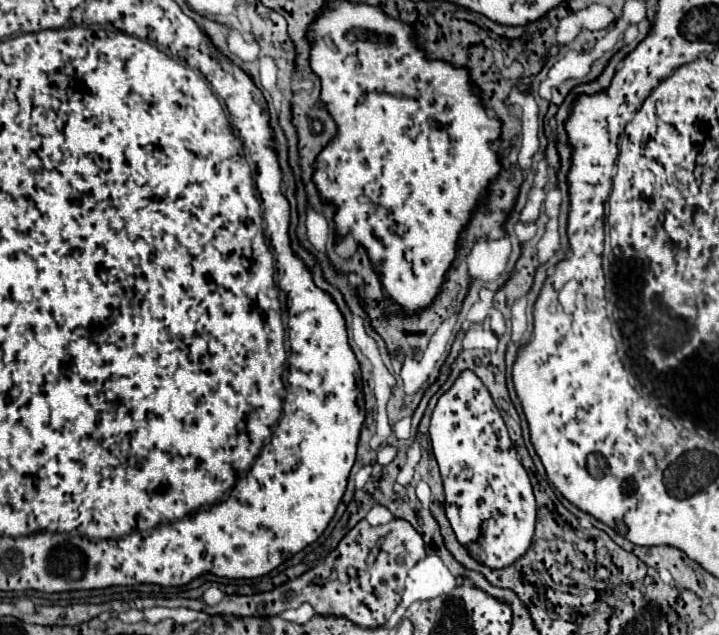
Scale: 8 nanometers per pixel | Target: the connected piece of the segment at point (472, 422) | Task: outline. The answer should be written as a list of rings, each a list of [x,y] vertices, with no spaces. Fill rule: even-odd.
[[[462,370],[456,382],[448,392],[444,392],[432,412],[430,422],[430,440],[434,448],[436,462],[440,466],[444,492],[446,492],[446,516],[456,532],[456,538],[462,546],[470,548],[470,554],[476,558],[476,544],[484,550],[482,564],[488,568],[504,568],[518,560],[530,546],[536,524],[536,502],[532,494],[532,484],[528,472],[520,464],[514,444],[508,438],[506,424],[482,384],[482,380],[472,370]]]

